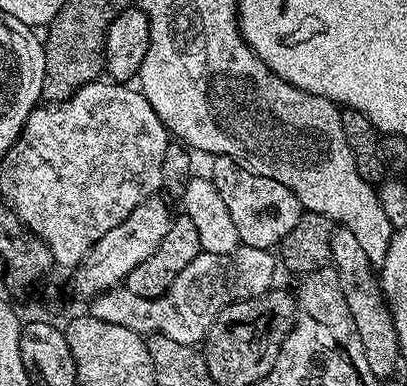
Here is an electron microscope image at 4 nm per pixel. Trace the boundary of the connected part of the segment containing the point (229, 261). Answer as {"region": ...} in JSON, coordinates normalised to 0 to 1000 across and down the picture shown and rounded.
{"region":[[[595,632],[572,653],[550,658],[491,653],[472,679],[455,684],[455,694],[445,694],[435,725],[425,725],[420,744],[396,767],[359,772],[307,746],[280,746],[221,775],[219,811],[238,829],[297,839],[297,850],[317,850],[354,870],[393,865],[415,870],[415,881],[479,896],[501,883],[521,826],[558,790],[607,780],[668,749],[676,689],[681,699],[681,668],[666,648]]]}

